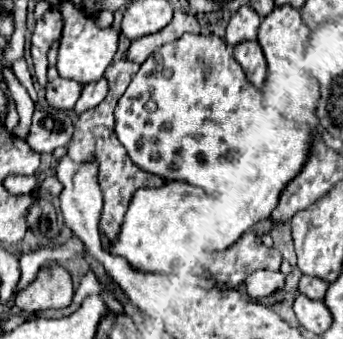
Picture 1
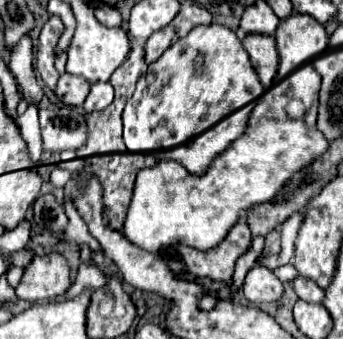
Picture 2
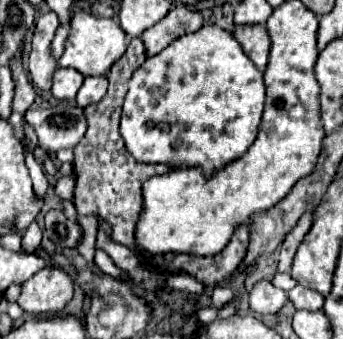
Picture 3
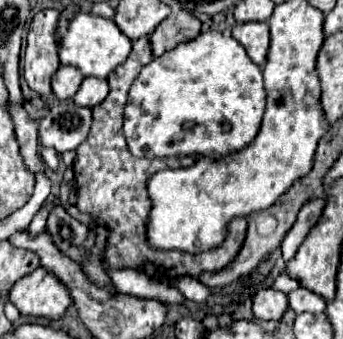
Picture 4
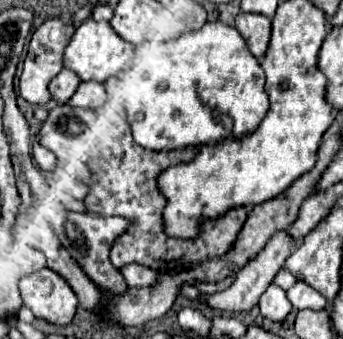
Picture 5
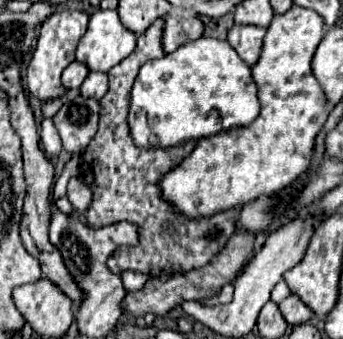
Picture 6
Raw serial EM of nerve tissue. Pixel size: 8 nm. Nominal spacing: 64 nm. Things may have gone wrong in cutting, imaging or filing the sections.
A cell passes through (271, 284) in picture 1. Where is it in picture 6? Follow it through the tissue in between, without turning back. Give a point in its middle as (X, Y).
(271, 326)

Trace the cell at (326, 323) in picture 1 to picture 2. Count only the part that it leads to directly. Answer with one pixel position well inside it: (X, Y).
(314, 320)

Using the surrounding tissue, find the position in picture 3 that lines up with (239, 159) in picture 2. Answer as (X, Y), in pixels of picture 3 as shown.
(251, 166)

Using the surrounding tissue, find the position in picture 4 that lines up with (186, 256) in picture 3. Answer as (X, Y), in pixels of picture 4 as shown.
(186, 258)

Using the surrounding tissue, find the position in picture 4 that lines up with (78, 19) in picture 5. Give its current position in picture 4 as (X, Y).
(79, 11)

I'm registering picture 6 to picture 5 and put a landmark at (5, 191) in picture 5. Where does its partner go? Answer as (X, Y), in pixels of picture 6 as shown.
(12, 182)

